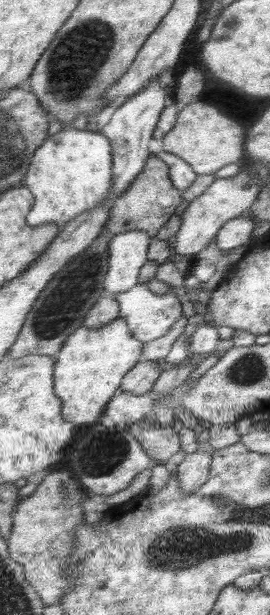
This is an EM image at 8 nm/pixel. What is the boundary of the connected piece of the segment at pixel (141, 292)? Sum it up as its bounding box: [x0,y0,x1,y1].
[116,283,186,343]

